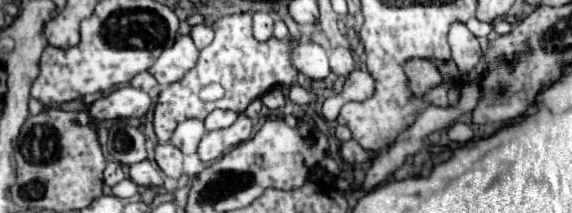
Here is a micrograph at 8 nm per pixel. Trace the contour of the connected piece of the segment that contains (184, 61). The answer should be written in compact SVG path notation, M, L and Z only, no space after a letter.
M178 35L174 45L166 47L162 55L154 61L154 65L148 69L148 73L162 85L170 85L184 77L186 71L190 71L196 65L198 49L190 35Z

